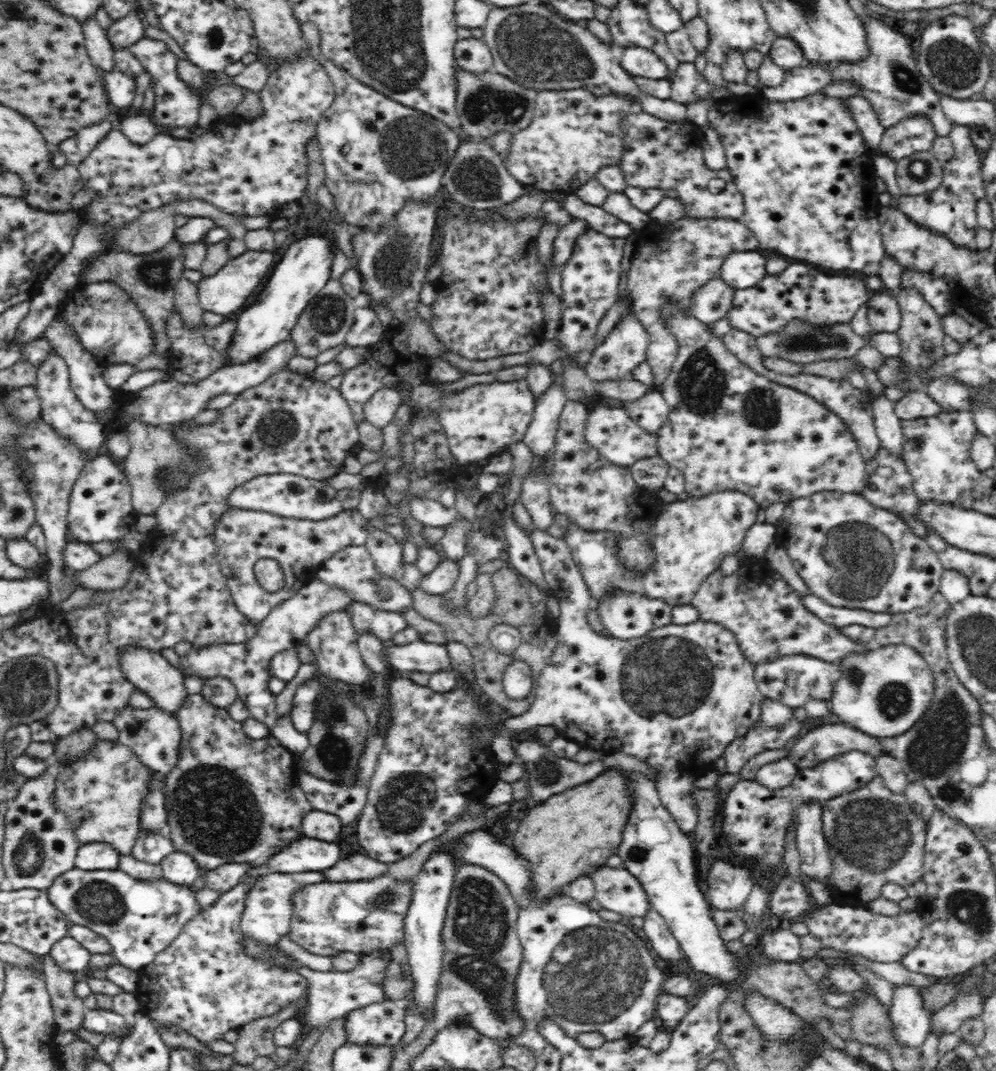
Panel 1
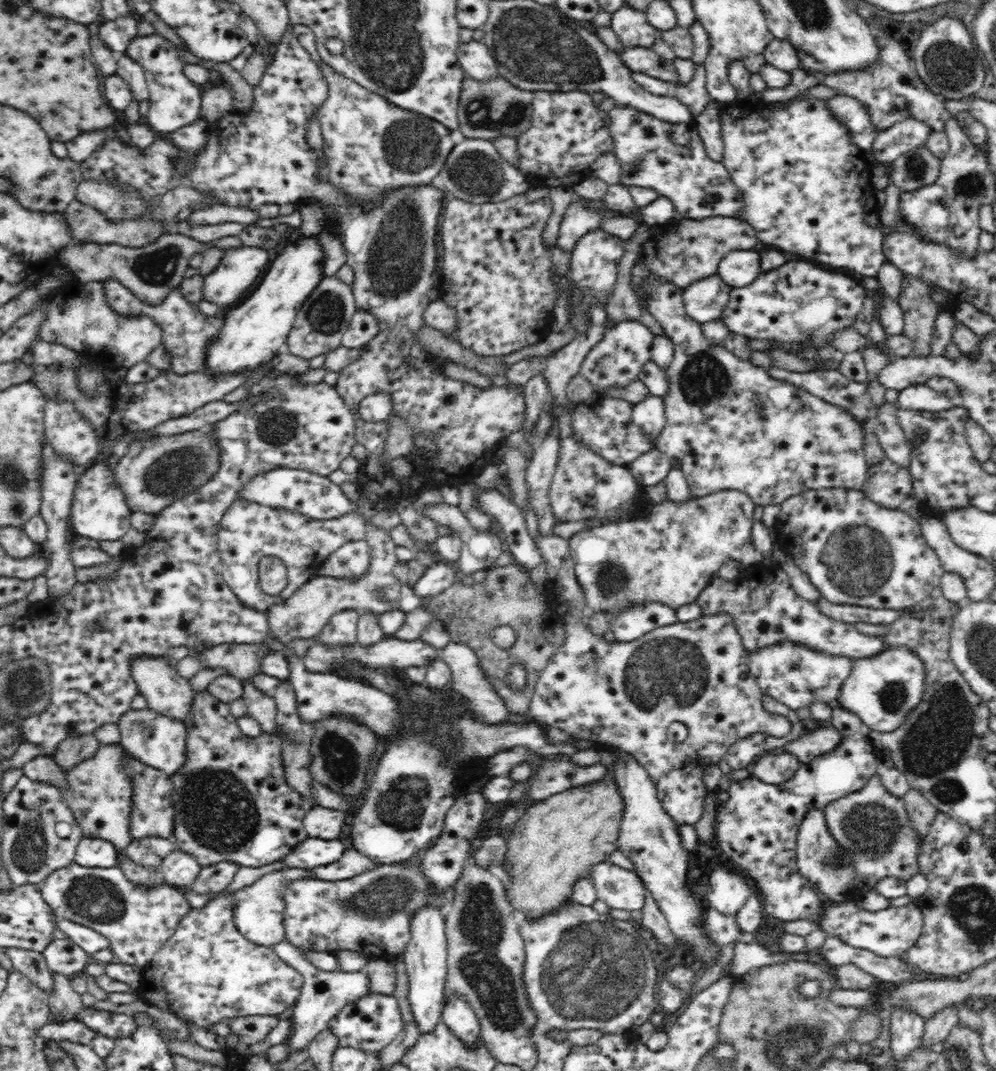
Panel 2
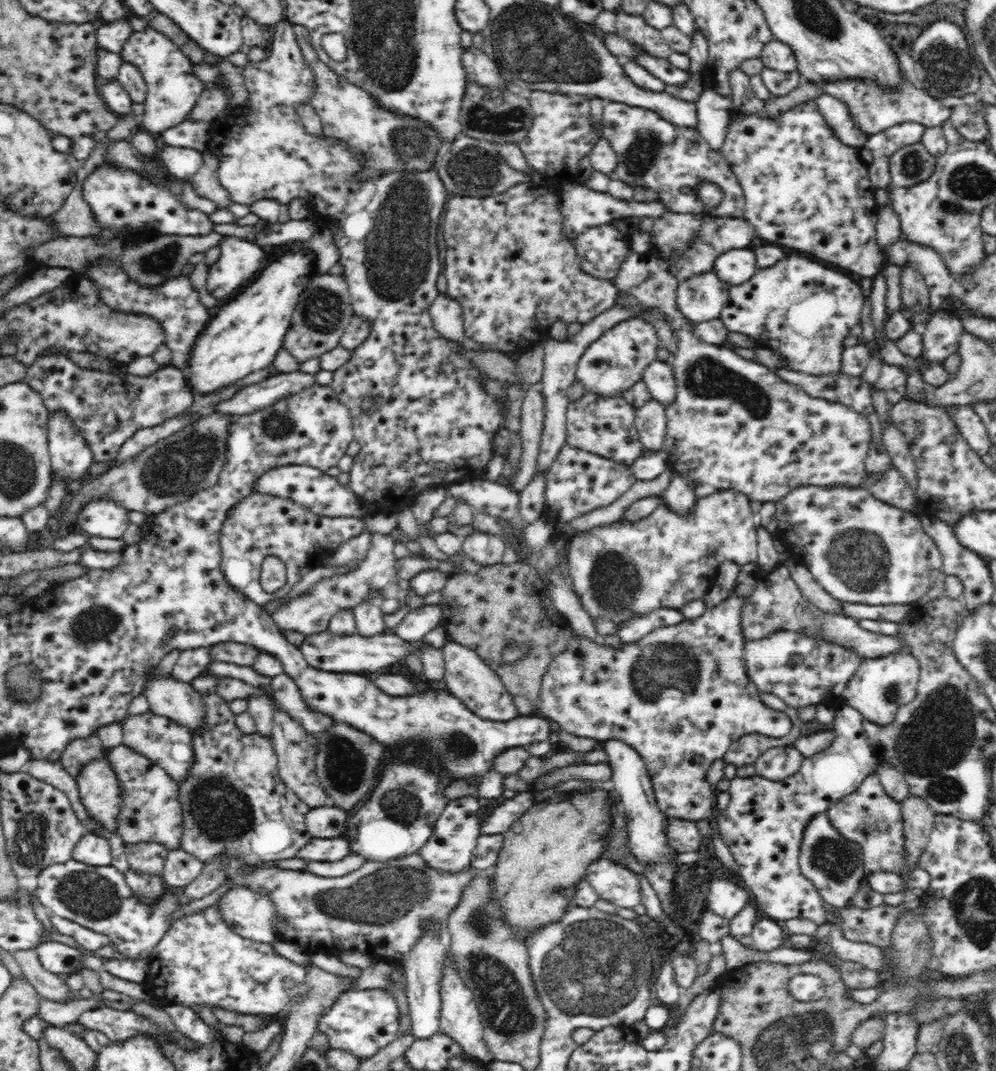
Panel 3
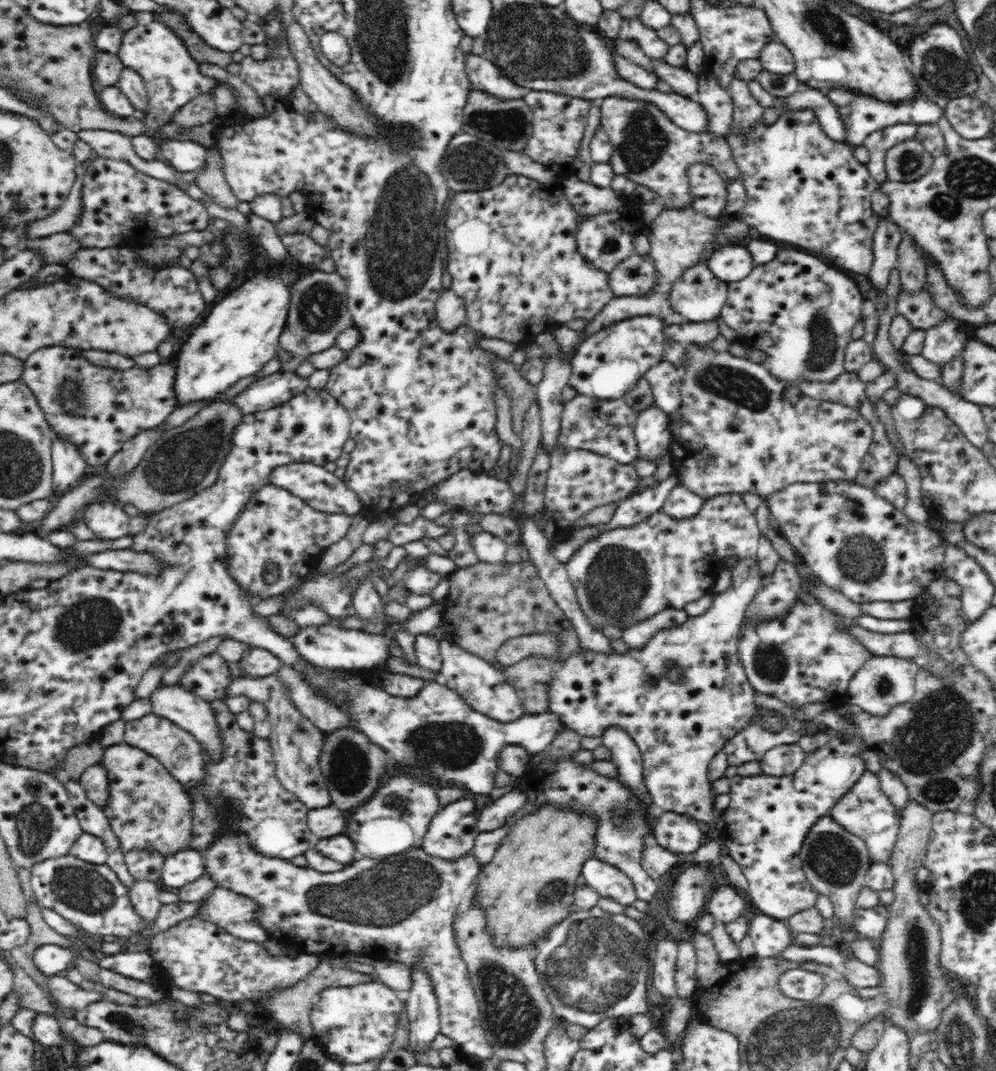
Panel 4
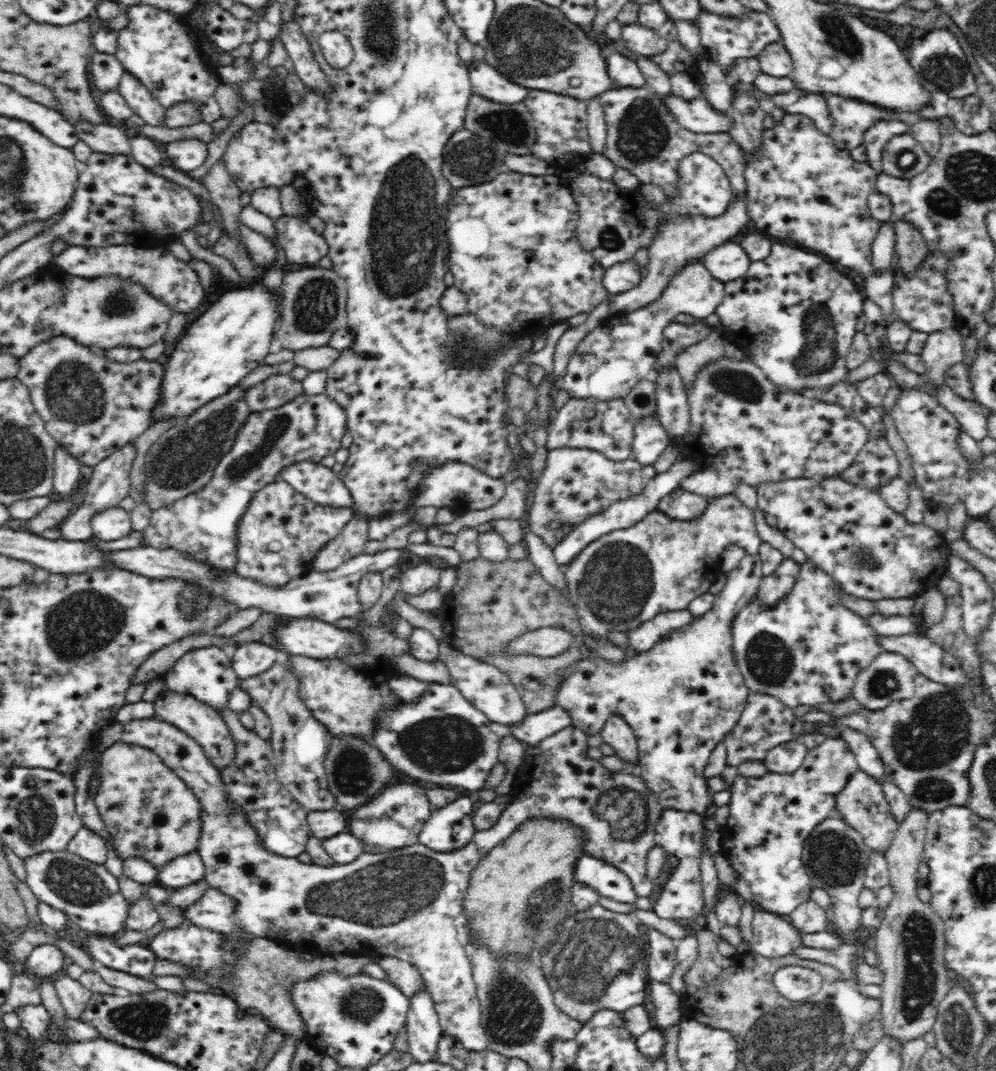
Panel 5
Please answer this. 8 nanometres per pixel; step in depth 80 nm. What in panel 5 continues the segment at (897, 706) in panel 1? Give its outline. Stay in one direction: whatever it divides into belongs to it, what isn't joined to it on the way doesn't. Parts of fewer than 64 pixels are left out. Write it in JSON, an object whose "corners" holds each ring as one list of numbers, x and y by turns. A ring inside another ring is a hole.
{"corners":[[894,652,881,653,873,662,864,668,856,677,851,696,854,697,863,708,871,711,879,711,890,703,912,698,915,694,915,676,919,672,912,662,904,659,904,656]]}

